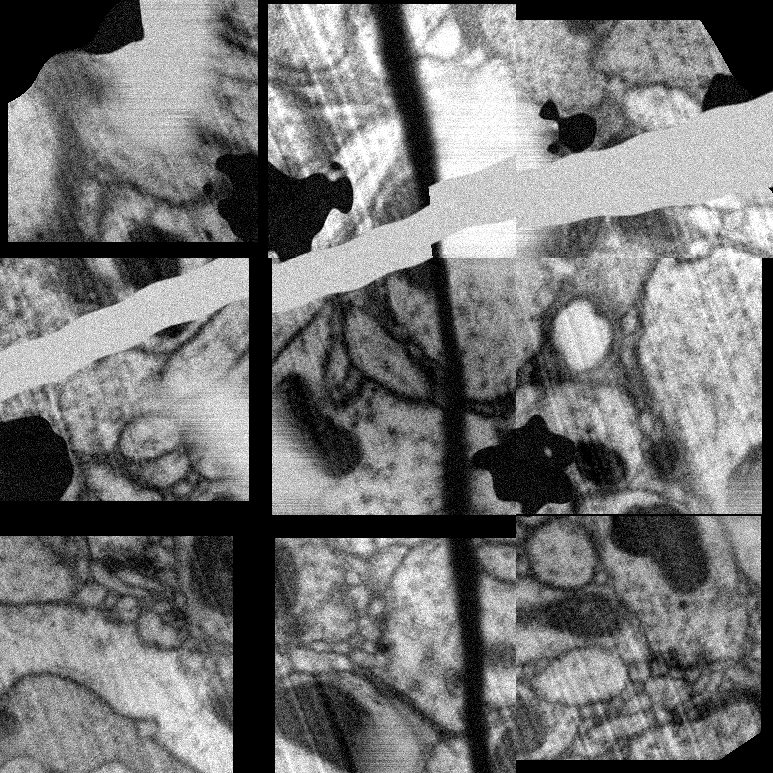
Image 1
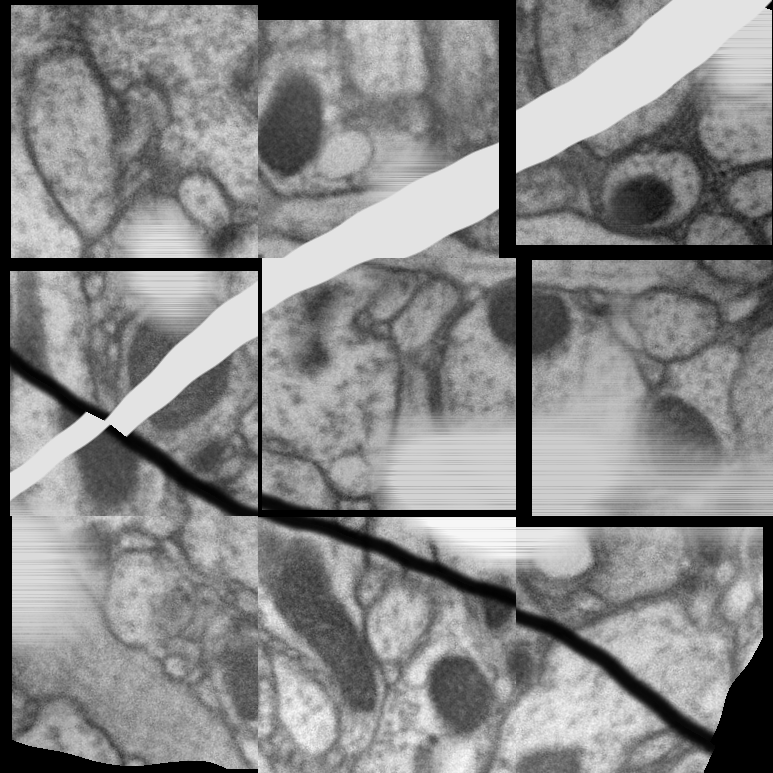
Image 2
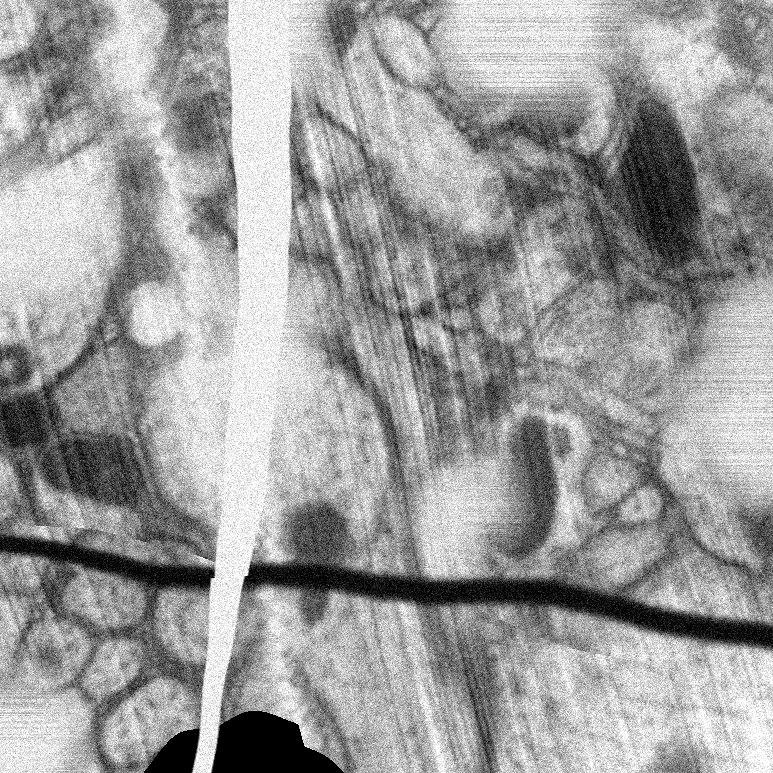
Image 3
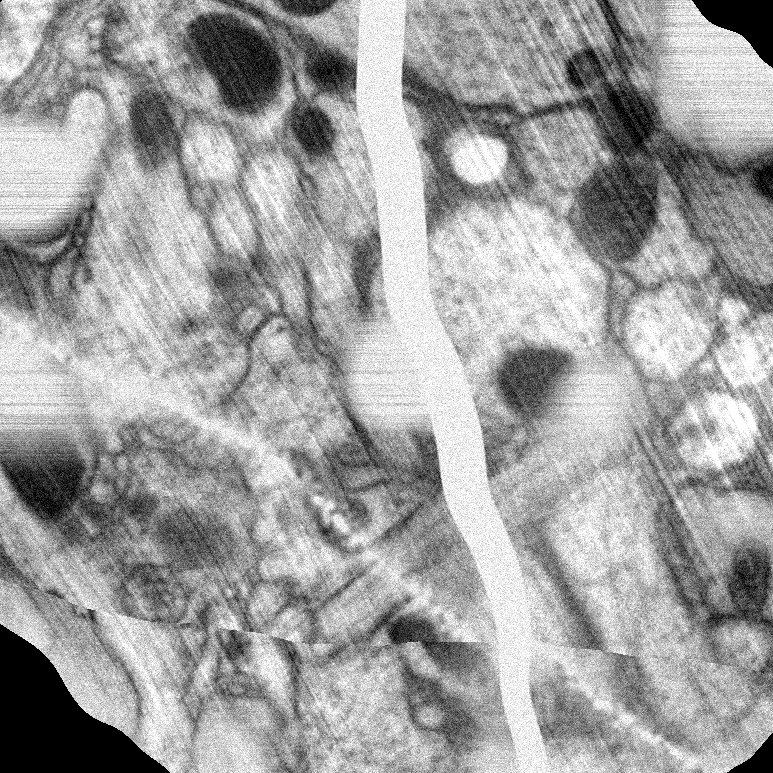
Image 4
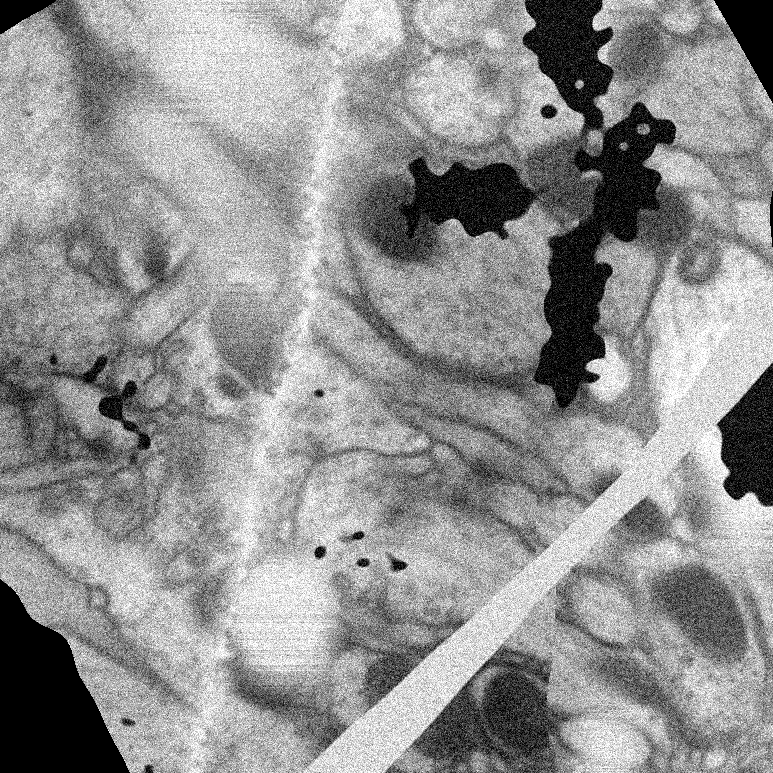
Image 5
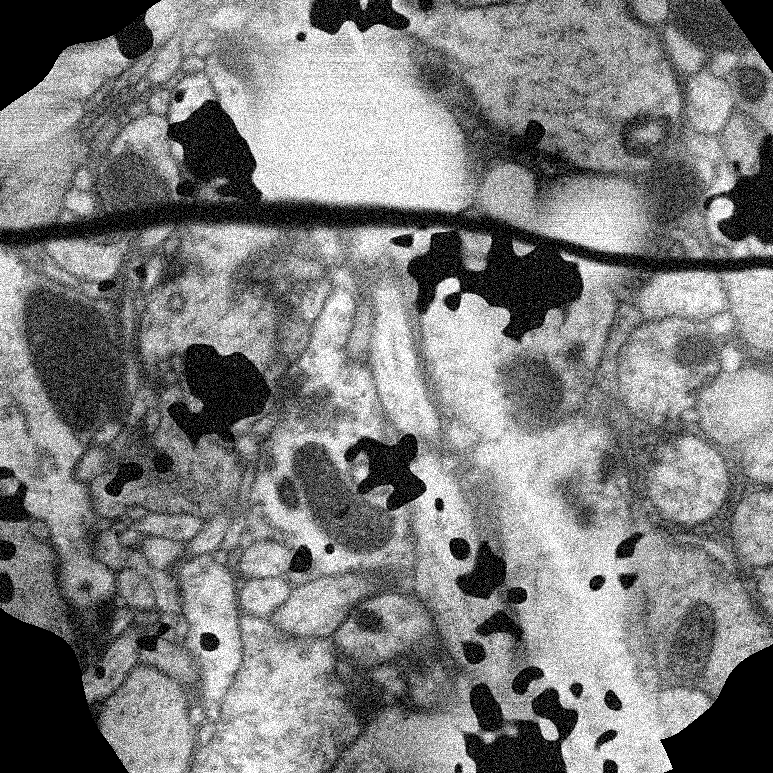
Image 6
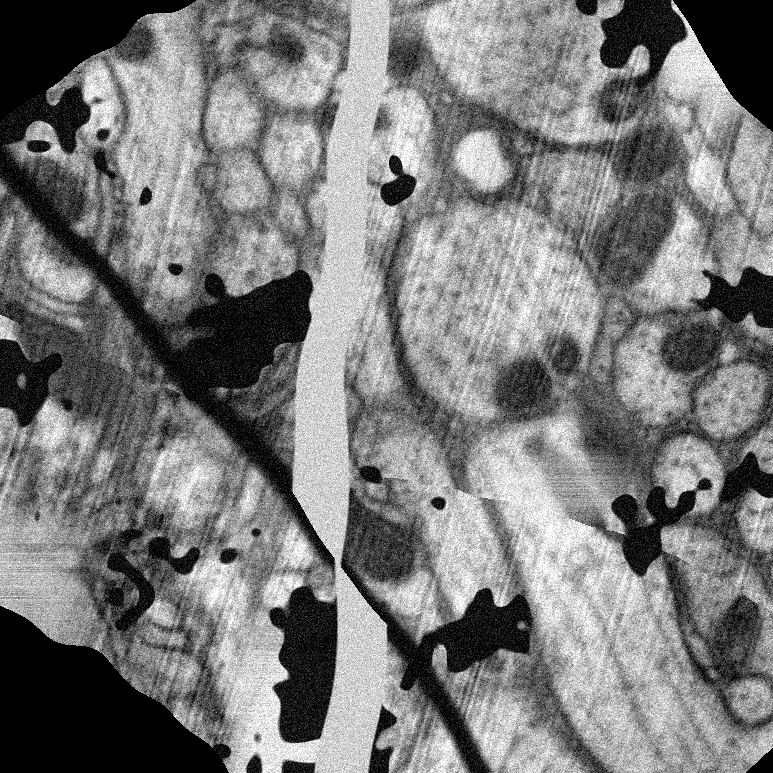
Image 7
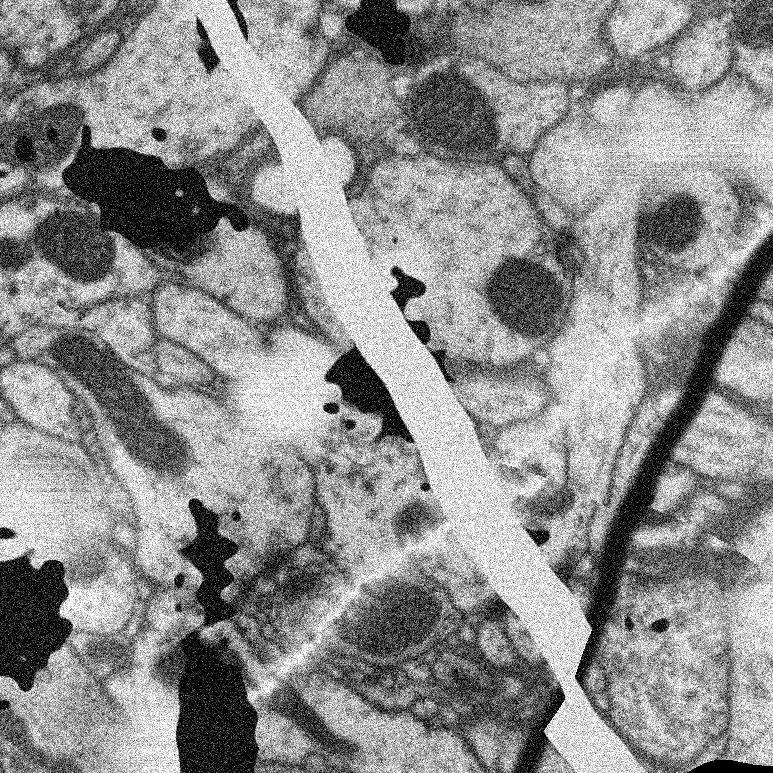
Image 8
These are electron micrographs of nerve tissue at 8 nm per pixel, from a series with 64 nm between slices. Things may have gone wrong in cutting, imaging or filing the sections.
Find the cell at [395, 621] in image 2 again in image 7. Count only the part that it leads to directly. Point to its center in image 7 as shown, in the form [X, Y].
[234, 111]

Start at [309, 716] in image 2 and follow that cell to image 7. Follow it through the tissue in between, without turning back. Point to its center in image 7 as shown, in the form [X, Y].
[98, 108]

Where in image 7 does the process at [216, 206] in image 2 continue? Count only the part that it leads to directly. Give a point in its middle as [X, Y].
[276, 590]

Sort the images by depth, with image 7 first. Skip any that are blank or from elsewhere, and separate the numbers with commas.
7, 3, 6, 5, 4, 1, 8, 2

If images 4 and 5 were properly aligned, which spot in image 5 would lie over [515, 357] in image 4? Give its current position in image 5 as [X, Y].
[418, 248]

